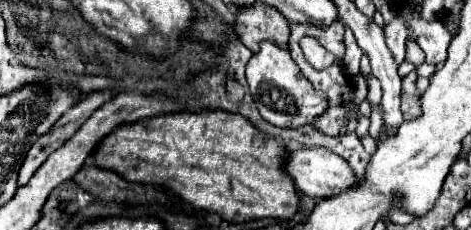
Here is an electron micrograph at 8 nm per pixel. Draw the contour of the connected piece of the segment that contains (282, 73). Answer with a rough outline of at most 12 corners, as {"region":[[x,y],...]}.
{"region":[[263,41],[247,81],[275,127],[311,125],[327,111],[287,51]]}

